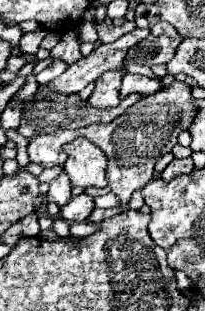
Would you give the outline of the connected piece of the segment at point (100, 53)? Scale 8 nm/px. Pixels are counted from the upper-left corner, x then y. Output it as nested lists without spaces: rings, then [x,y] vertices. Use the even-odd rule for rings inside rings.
[[[135,29],[111,45],[99,45],[91,55],[69,65],[63,75],[53,79],[45,87],[49,87],[49,91],[79,93],[85,85],[93,83],[97,75],[103,75],[105,71],[111,71],[111,69],[123,69],[127,49],[149,35],[151,35],[149,29]]]

